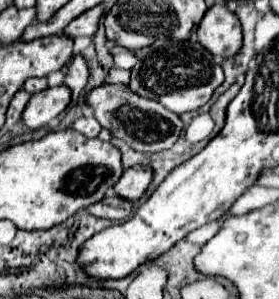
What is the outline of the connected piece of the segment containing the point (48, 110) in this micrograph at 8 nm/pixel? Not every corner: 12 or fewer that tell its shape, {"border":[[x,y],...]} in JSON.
{"border":[[65,85],[31,95],[23,123],[47,127],[69,105]]}

